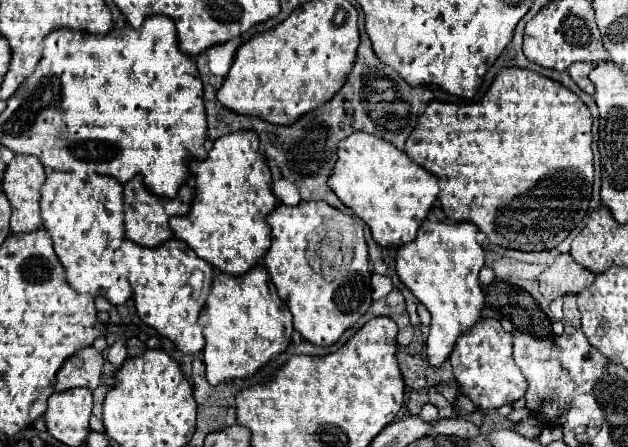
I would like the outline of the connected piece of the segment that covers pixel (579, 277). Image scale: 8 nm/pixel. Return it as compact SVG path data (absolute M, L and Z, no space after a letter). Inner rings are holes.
M560 254L552 266L548 266L540 278L542 296L552 302L566 294L578 294L584 288L592 286L594 274L584 266L576 264L570 254Z

